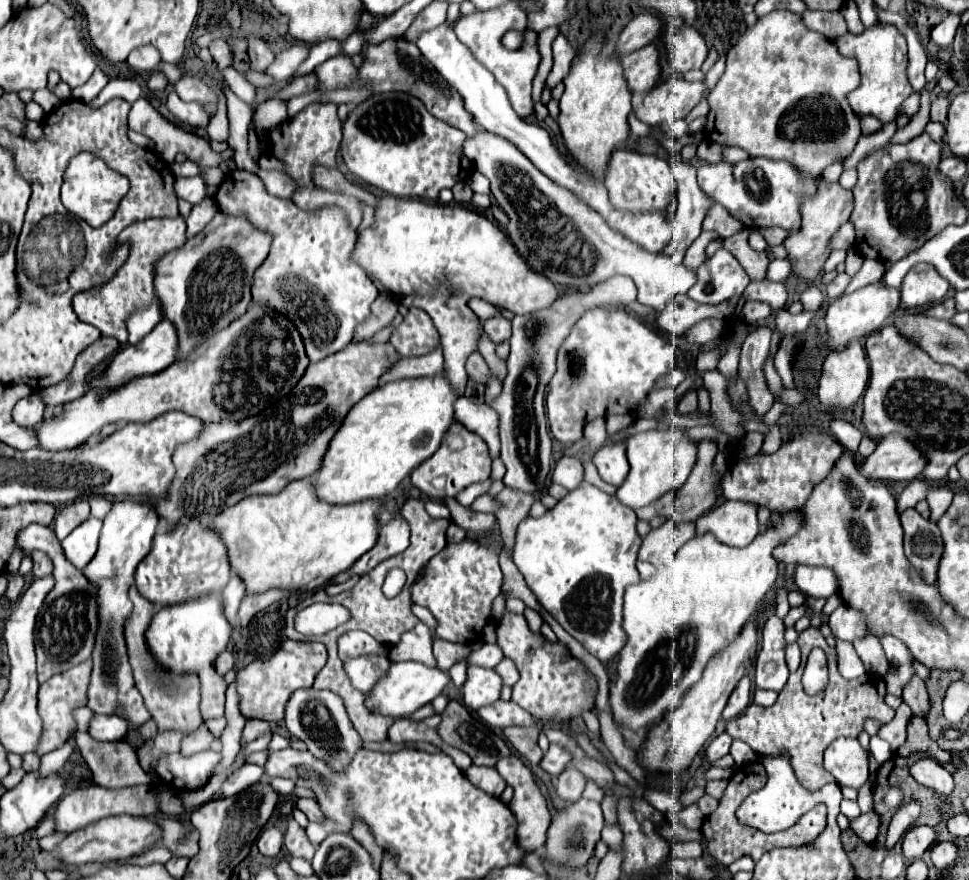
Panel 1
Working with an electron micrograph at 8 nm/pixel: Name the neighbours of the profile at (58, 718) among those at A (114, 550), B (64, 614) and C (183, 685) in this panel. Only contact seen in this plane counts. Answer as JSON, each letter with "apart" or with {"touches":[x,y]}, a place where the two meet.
{"A":{"touches":[87,688]},"B":{"touches":[57,673]},"C":"apart"}

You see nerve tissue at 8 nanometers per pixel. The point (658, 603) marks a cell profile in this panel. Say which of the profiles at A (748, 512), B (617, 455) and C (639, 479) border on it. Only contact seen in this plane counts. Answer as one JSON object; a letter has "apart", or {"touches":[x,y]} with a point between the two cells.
{"A":{"touches":[727,544]},"B":"apart","C":"apart"}

